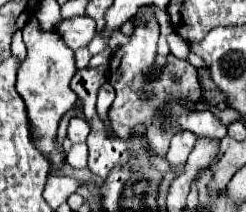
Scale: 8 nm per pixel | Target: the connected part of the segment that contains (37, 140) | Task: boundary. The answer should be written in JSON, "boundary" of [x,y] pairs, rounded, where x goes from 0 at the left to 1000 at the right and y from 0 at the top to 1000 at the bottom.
{"boundary":[[[122,85],[122,104],[106,104],[106,123],[89,132],[89,160],[98,160],[98,208],[106,208],[114,264],[89,292],[89,311],[73,321],[65,425],[106,491],[122,651],[138,670],[146,708],[203,764],[211,802],[244,802],[268,764],[268,717],[228,670],[236,585],[244,585],[252,547],[276,519],[293,519],[293,500],[317,472],[317,462],[301,462],[301,434],[285,425],[285,368],[309,349],[301,245],[252,198],[252,179],[236,179],[236,160],[163,151],[146,85]]]}

